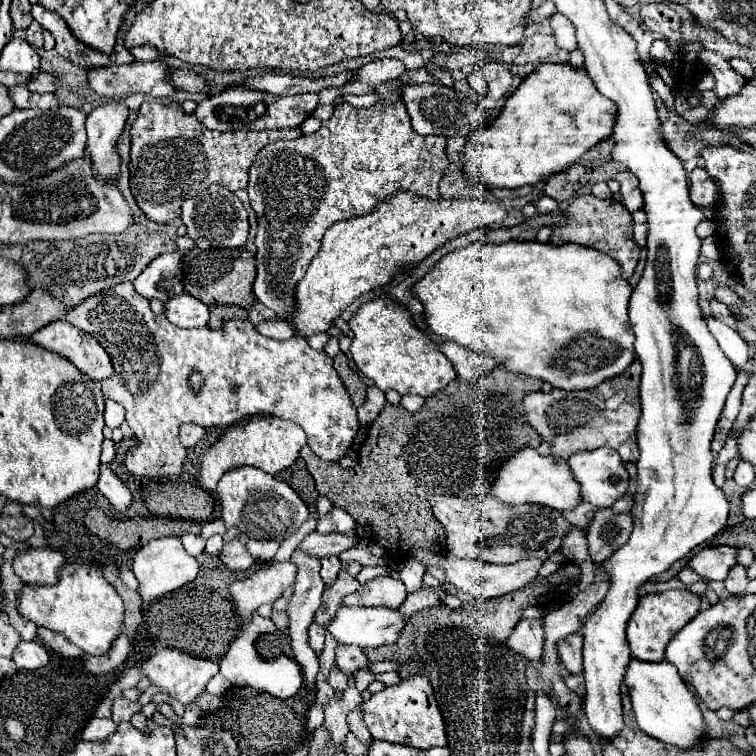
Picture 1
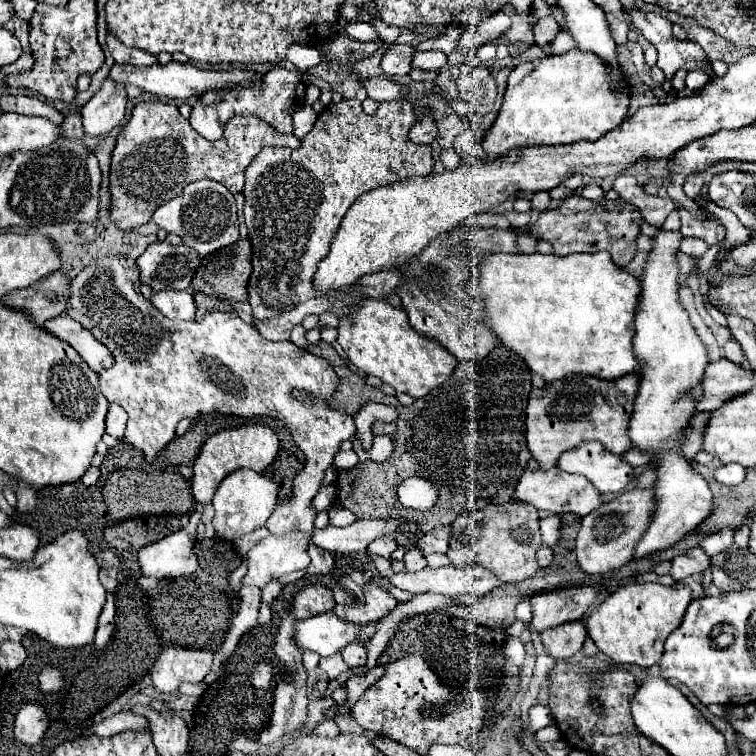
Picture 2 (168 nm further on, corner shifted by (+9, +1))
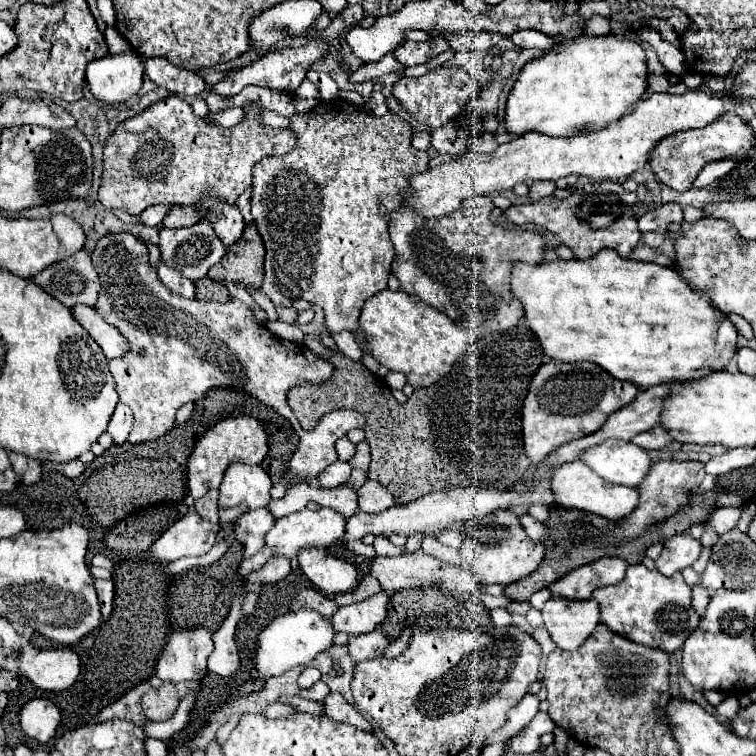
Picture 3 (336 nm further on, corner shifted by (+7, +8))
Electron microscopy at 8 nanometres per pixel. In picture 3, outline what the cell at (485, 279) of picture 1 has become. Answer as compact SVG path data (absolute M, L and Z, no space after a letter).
M602 249L600 253L596 253L590 259L556 259L556 261L544 261L538 265L530 265L524 261L516 261L512 263L512 281L510 281L510 293L514 295L516 301L522 303L524 309L524 319L526 319L526 327L536 335L544 355L548 355L550 359L556 361L590 361L600 365L604 371L608 371L610 375L622 379L622 381L632 381L636 383L640 389L650 389L654 385L660 383L668 383L672 379L678 381L688 381L688 379L700 379L706 373L714 373L726 367L726 363L730 361L730 357L736 351L736 327L734 323L724 317L718 309L714 309L706 299L702 299L698 293L694 293L676 273L676 269L670 267L662 267L658 263L642 263L642 261L632 261L632 259L622 259L618 257L618 253L614 253L614 249Z

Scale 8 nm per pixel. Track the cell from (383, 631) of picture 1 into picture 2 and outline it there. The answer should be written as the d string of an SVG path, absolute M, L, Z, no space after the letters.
M326 612L308 620L298 620L294 628L294 642L302 652L310 650L328 658L340 652L346 644L354 642L358 632L358 624L340 620L334 612Z

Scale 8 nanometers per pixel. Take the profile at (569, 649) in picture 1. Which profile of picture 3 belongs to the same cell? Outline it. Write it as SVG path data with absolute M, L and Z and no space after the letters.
M550 597L542 609L542 617L544 617L544 627L550 633L556 647L560 647L564 651L574 651L598 627L600 609L594 599L590 599L590 601L558 601L558 597Z

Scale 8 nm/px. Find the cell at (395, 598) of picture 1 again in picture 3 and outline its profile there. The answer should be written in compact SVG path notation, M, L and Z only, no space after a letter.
M380 591L362 603L338 607L338 611L332 615L336 631L350 635L374 631L388 615L388 601L390 595L386 591Z

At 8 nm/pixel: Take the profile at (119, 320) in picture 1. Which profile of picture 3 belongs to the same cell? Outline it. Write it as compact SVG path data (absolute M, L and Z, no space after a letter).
M110 233L102 237L92 251L92 265L98 269L100 279L100 293L96 311L104 317L106 323L114 325L128 341L128 353L122 359L110 361L110 373L116 381L116 391L120 395L120 401L126 403L134 411L134 429L128 437L130 443L144 443L144 441L156 441L164 433L168 433L174 427L176 411L190 401L200 401L206 391L216 387L230 387L248 393L250 397L258 399L266 407L272 407L276 413L280 413L284 419L290 421L290 425L296 429L300 437L298 451L292 455L288 469L296 477L296 483L288 483L290 487L300 483L314 483L314 479L330 467L334 461L338 461L334 443L336 439L344 437L350 429L364 429L364 417L358 411L330 411L320 417L318 425L310 431L302 429L298 419L294 417L292 409L288 407L286 393L294 385L300 383L322 383L334 373L334 365L326 359L320 359L310 349L306 349L302 343L284 341L272 335L262 323L254 319L254 313L250 307L240 303L238 299L230 299L228 303L218 301L198 301L198 299L184 299L174 293L170 293L160 281L156 271L148 263L148 249L142 241L138 241L130 233Z

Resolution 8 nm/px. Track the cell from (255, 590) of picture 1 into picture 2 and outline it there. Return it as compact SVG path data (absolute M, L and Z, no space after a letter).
M290 532L284 536L268 534L248 552L248 574L242 584L262 588L270 580L306 568L310 564L308 544L310 536L304 536L302 532Z

